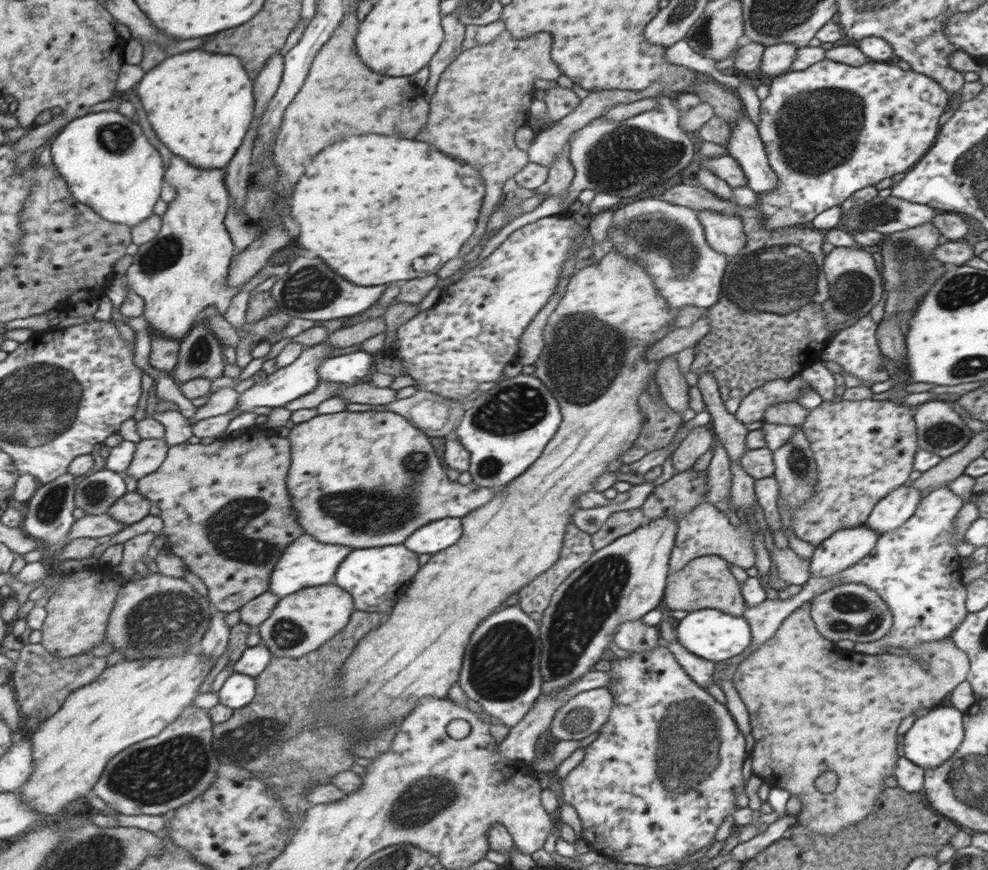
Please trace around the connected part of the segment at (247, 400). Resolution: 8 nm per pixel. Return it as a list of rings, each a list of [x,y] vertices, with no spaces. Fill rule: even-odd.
[[[319,343],[302,351],[299,357],[286,367],[281,367],[275,373],[271,373],[264,381],[252,384],[251,388],[240,394],[240,402],[235,409],[241,409],[243,413],[251,413],[257,406],[284,407],[285,404],[313,392],[319,386],[320,374],[319,367],[322,362],[329,360],[331,356],[339,354],[343,347],[332,347],[325,343]]]

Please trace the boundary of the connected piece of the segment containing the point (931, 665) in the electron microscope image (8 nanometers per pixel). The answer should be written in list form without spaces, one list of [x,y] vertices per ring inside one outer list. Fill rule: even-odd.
[[[805,602],[783,620],[772,638],[738,664],[732,677],[735,692],[746,706],[751,722],[750,734],[755,740],[751,752],[752,774],[770,786],[788,789],[798,798],[803,809],[795,816],[795,824],[803,826],[807,823],[807,828],[815,834],[833,835],[844,828],[853,829],[854,822],[865,822],[873,804],[884,792],[885,784],[889,784],[897,760],[902,757],[901,724],[905,724],[915,710],[935,707],[945,694],[965,681],[965,674],[971,667],[968,656],[951,639],[917,643],[906,648],[907,654],[897,656],[887,651],[863,656],[861,652],[845,650],[817,632],[809,612],[809,602]],[[921,662],[927,663],[927,670],[923,670]],[[759,694],[765,698],[751,700],[751,696]],[[827,770],[839,780],[832,792],[821,793],[815,789],[813,781]]]

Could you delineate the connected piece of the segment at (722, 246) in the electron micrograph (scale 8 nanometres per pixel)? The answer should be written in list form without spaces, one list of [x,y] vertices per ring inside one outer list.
[[[699,210],[699,222],[705,232],[705,242],[729,259],[745,246],[746,238],[738,216],[727,216],[711,210]]]

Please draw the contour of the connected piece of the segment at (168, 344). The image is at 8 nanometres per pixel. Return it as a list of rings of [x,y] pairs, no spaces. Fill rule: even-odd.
[[[148,329],[150,340],[149,364],[160,371],[172,372],[180,359],[180,340],[159,335],[157,330]]]

